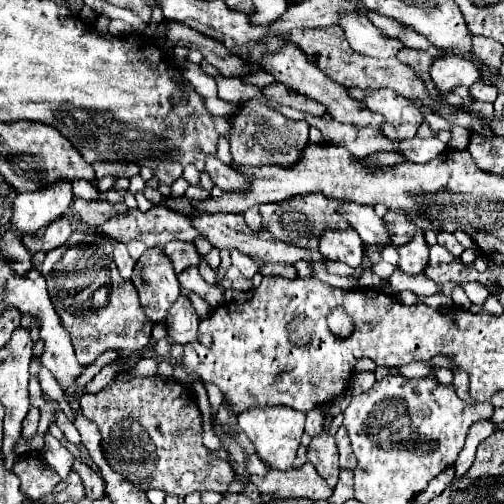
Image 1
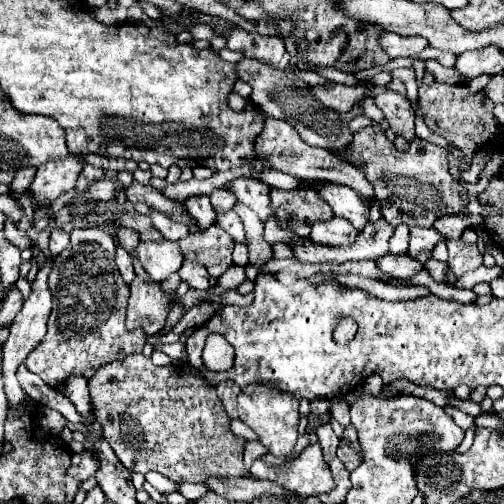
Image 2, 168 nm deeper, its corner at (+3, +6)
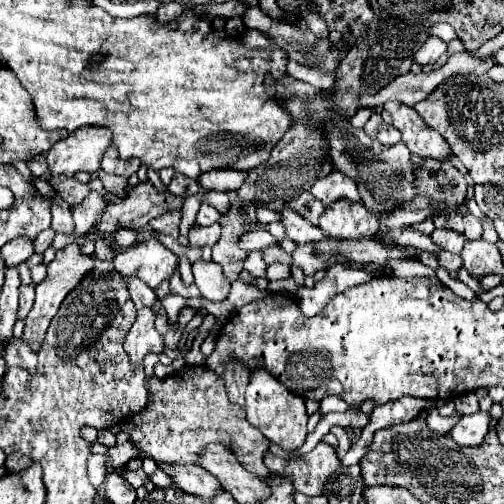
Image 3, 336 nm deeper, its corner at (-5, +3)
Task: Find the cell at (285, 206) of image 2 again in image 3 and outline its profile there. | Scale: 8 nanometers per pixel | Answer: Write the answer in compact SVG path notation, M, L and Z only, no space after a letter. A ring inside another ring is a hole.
M308 191L300 193L296 199L288 201L286 205L288 205L288 209L296 211L300 217L308 219L312 225L316 225L316 223L318 223L318 217L320 217L320 215L322 215L322 211L324 211L324 205L322 205L318 199L314 199Z

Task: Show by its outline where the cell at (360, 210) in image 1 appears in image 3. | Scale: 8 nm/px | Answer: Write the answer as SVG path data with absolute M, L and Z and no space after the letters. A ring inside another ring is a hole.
M332 171L330 175L322 177L320 181L314 183L314 187L310 189L310 193L320 199L324 205L330 205L334 203L336 199L350 199L350 201L360 201L360 195L358 195L358 189L356 189L356 183L340 173L340 171Z

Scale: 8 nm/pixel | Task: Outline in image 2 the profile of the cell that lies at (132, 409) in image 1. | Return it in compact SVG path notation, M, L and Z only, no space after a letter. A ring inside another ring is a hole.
M132 354L124 360L104 364L88 380L88 386L96 422L100 422L104 438L130 472L148 474L156 470L174 482L204 482L210 476L232 478L246 474L242 464L246 440L234 436L232 432L228 434L228 414L224 412L216 390L206 388L202 378L182 370L180 366L158 368L144 354Z

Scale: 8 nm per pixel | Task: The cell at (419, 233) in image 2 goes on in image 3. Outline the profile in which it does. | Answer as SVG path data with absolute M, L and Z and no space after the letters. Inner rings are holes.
M434 229L432 239L436 239L436 243L440 243L440 247L444 247L450 253L460 253L464 247L464 235L452 231L452 229Z

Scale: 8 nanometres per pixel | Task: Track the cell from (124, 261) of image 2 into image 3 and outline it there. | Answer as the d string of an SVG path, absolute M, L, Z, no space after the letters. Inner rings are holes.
M132 279L130 287L130 297L132 297L132 303L136 305L136 309L142 309L142 307L152 307L154 301L156 301L156 293L144 285L144 283L138 283L138 279Z

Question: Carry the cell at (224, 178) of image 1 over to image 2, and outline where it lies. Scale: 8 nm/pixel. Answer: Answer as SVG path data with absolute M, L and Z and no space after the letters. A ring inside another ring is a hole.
M236 178L228 184L228 188L236 194L238 202L246 204L250 210L254 210L262 220L268 220L272 216L272 210L268 208L270 200L268 200L268 192L270 188L254 178Z

